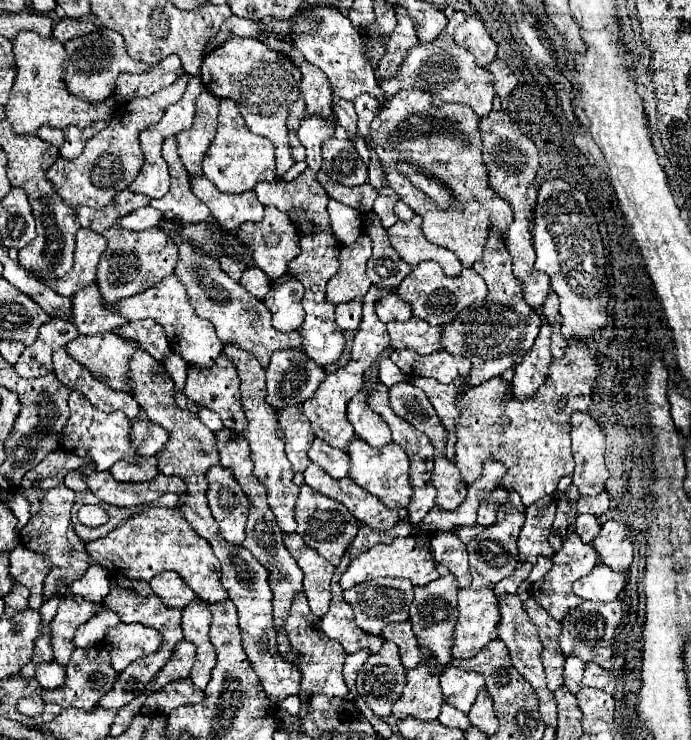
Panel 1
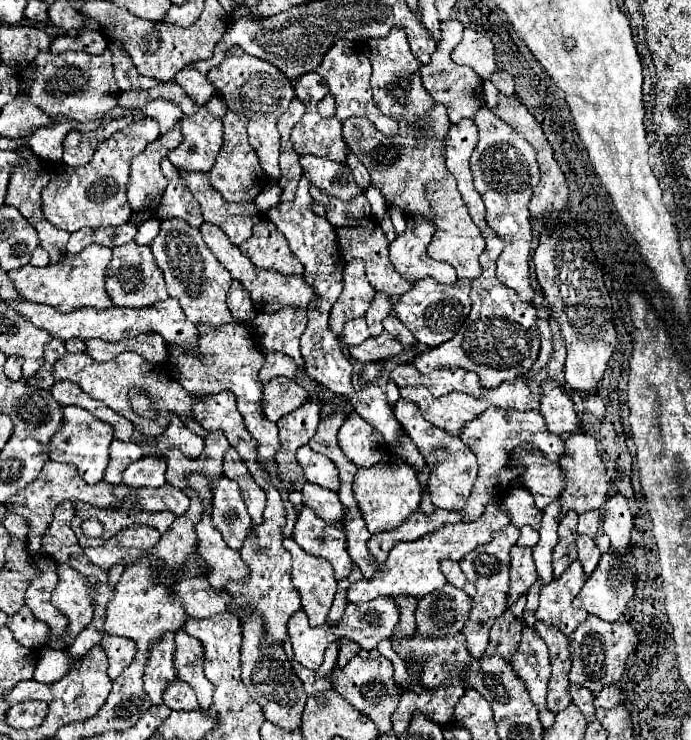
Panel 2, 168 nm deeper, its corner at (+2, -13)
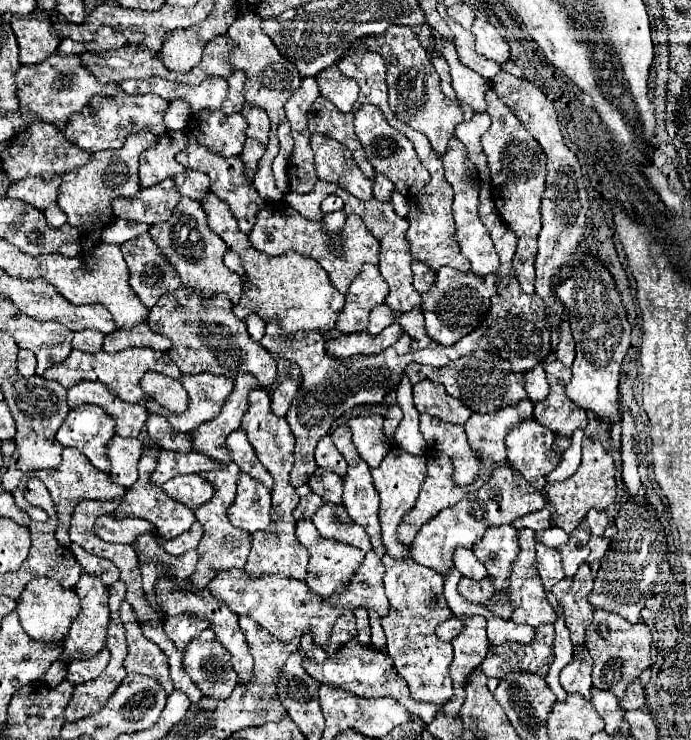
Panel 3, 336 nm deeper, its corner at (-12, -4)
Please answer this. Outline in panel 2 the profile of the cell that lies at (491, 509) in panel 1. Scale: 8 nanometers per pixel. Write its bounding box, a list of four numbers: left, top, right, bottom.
[348,497,510,603]

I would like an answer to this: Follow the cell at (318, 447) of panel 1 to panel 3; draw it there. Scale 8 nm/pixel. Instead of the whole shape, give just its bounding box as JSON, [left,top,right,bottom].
[316,436,346,476]

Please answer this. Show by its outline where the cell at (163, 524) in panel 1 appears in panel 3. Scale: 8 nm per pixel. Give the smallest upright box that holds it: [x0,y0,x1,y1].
[94,514,154,544]

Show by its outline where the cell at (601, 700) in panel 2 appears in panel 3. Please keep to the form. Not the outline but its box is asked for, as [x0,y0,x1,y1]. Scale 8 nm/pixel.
[620,679,646,710]

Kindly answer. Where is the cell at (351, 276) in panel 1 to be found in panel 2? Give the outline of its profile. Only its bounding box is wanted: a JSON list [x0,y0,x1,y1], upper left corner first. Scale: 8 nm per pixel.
[330,261,374,335]

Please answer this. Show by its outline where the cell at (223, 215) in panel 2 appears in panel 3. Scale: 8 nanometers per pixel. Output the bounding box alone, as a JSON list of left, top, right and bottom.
[176,130,266,234]

